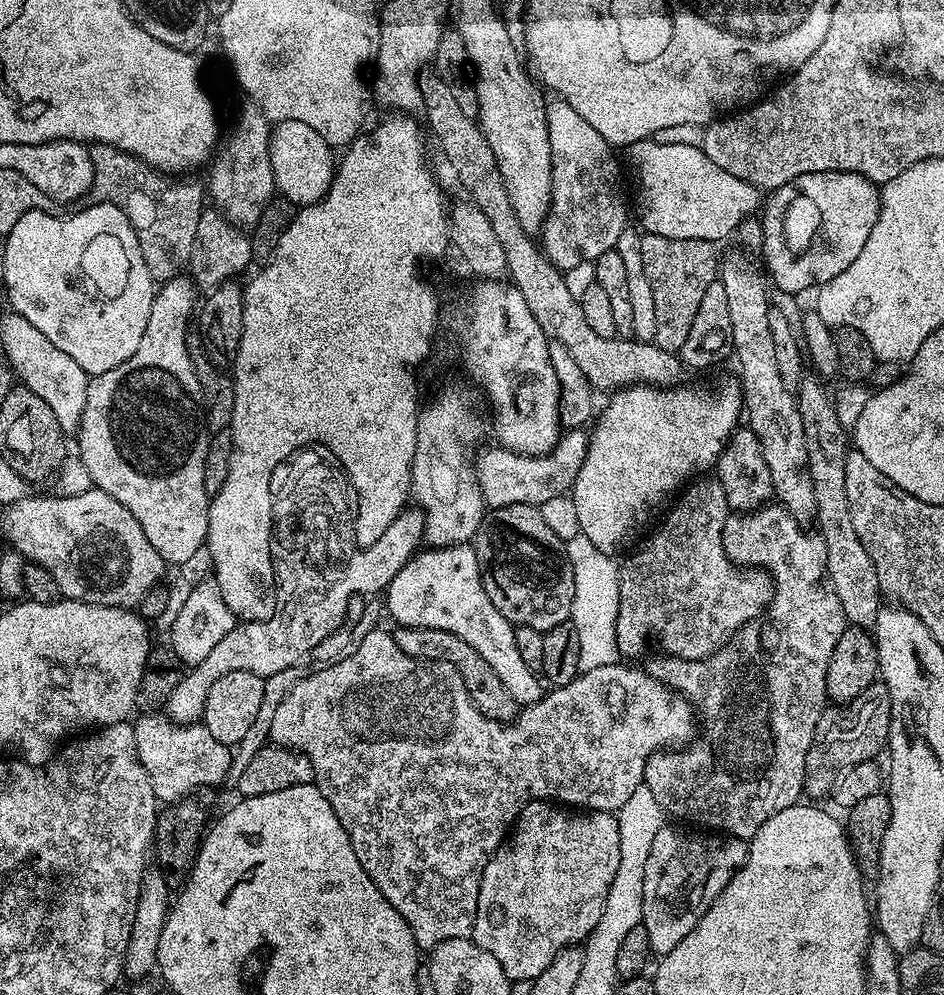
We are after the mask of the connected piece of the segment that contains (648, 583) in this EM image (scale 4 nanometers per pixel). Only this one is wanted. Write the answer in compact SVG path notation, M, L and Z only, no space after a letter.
M700 478L689 483L687 487L679 493L680 501L668 512L668 517L664 520L664 525L629 558L620 564L620 601L618 602L618 626L616 627L616 637L618 638L618 650L621 657L640 656L648 648L648 639L653 636L660 643L661 653L664 656L677 656L683 660L704 660L711 656L714 646L719 645L725 639L731 628L740 628L743 624L748 624L759 612L763 613L772 602L773 583L772 577L765 569L759 566L741 566L734 564L732 559L726 554L724 549L724 523L730 515L730 509L726 502L726 494L722 490L720 481L715 478Z

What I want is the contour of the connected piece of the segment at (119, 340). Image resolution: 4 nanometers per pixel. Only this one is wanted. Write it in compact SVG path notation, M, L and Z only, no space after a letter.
M94 204L84 206L81 212L76 212L73 216L56 216L52 212L27 212L18 218L14 230L10 230L8 235L3 237L4 244L4 288L8 291L8 300L11 311L17 312L26 322L30 322L41 334L46 334L62 354L70 354L82 370L88 372L89 377L102 374L106 370L114 370L114 366L122 366L134 350L138 350L138 342L142 342L142 334L146 330L146 318L150 318L150 306L154 299L154 281L152 275L146 270L142 250L138 246L138 238L122 210L113 204Z

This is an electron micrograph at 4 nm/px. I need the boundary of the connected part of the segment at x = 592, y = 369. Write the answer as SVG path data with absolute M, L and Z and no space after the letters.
M434 70L420 72L419 83L424 103L422 116L428 119L427 131L436 135L449 166L456 171L461 186L468 191L465 192L467 199L476 204L486 218L490 218L490 226L494 226L494 235L502 246L502 254L506 254L507 275L522 298L526 298L526 306L530 306L530 312L549 341L556 343L557 340L565 348L563 351L570 357L571 363L595 391L597 388L600 392L611 394L641 382L679 381L676 379L682 373L682 365L677 353L662 350L654 342L641 342L635 338L603 340L594 334L594 330L590 330L579 299L574 295L574 288L572 292L571 286L564 281L567 280L565 273L555 268L541 249L532 245L533 237L522 230L514 214L514 206L510 206L498 162L494 162L494 150L490 150L490 142L486 142L479 123L461 111L449 87Z

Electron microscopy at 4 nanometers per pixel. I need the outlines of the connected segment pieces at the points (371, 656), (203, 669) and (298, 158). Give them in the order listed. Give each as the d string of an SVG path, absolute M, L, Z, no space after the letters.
M378 626L370 630L370 634L359 637L351 651L340 659L317 667L317 672L309 671L296 683L294 690L286 694L278 710L274 710L274 722L270 722L268 738L273 745L294 748L307 754L310 766L314 766L314 783L326 798L326 802L330 802L334 814L338 814L338 822L342 822L350 838L350 846L354 846L354 854L358 854L358 862L362 862L362 870L366 870L374 886L382 890L386 902L390 902L390 906L394 906L394 910L402 914L402 918L414 934L417 945L421 949L431 950L447 940L471 937L478 910L482 870L504 843L520 811L529 802L553 800L576 810L619 813L620 808L626 806L626 798L630 798L630 794L634 794L634 790L643 785L646 762L657 750L692 743L698 732L698 717L692 705L679 692L667 688L662 680L654 679L651 672L643 667L627 668L624 664L627 663L617 662L600 666L578 675L565 688L553 687L545 691L538 702L521 707L515 720L500 724L497 720L486 718L486 714L477 710L470 694L466 694L462 674L458 674L454 666L450 666L445 660L419 660L410 654L402 654L402 650L398 650L394 642L391 631L383 632L383 627Z
M258 620L237 623L236 628L230 630L230 634L226 634L226 638L215 638L211 641L206 658L202 658L202 662L191 665L181 675L178 686L174 686L174 694L170 694L166 705L167 719L181 726L197 723L204 715L210 686L214 686L214 682L222 678L222 674L246 670L250 674L267 678L278 674L278 670L295 668L300 663L299 658L280 658L280 654L274 654L274 640L258 638Z
M281 120L271 129L270 164L276 179L276 192L297 206L313 204L328 193L334 175L334 152L316 130L304 122Z

